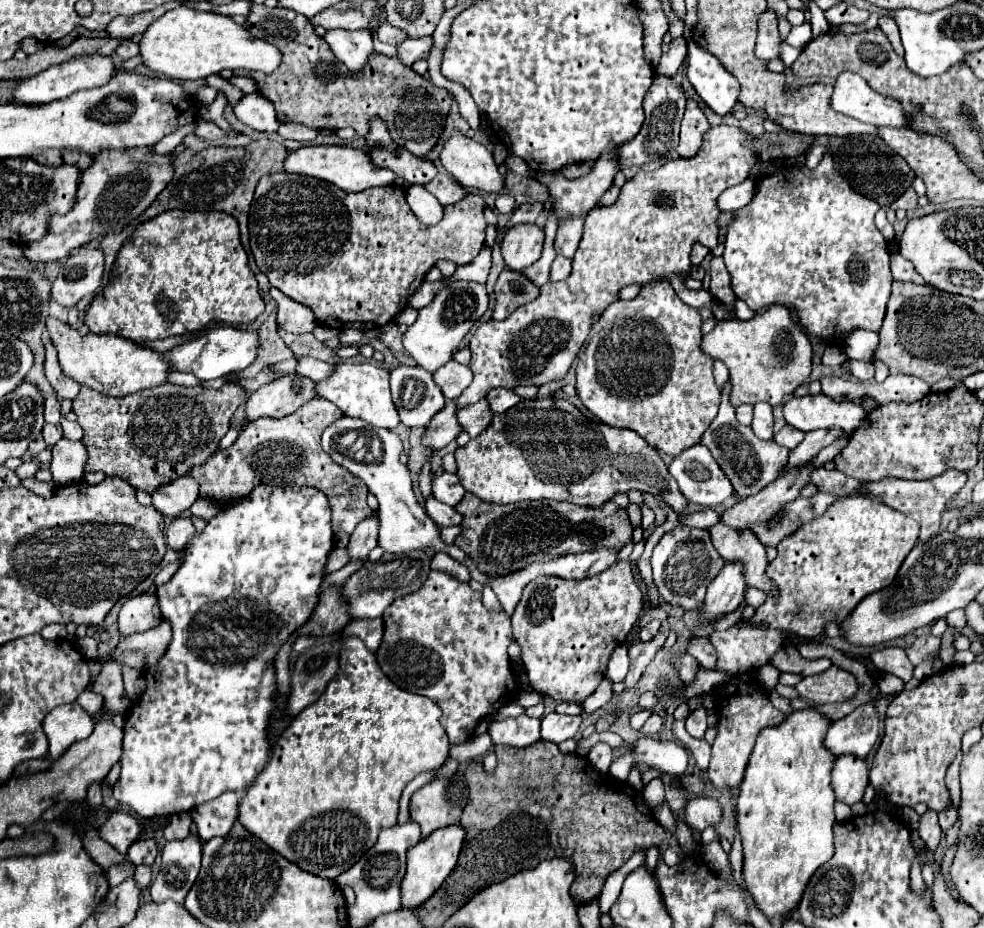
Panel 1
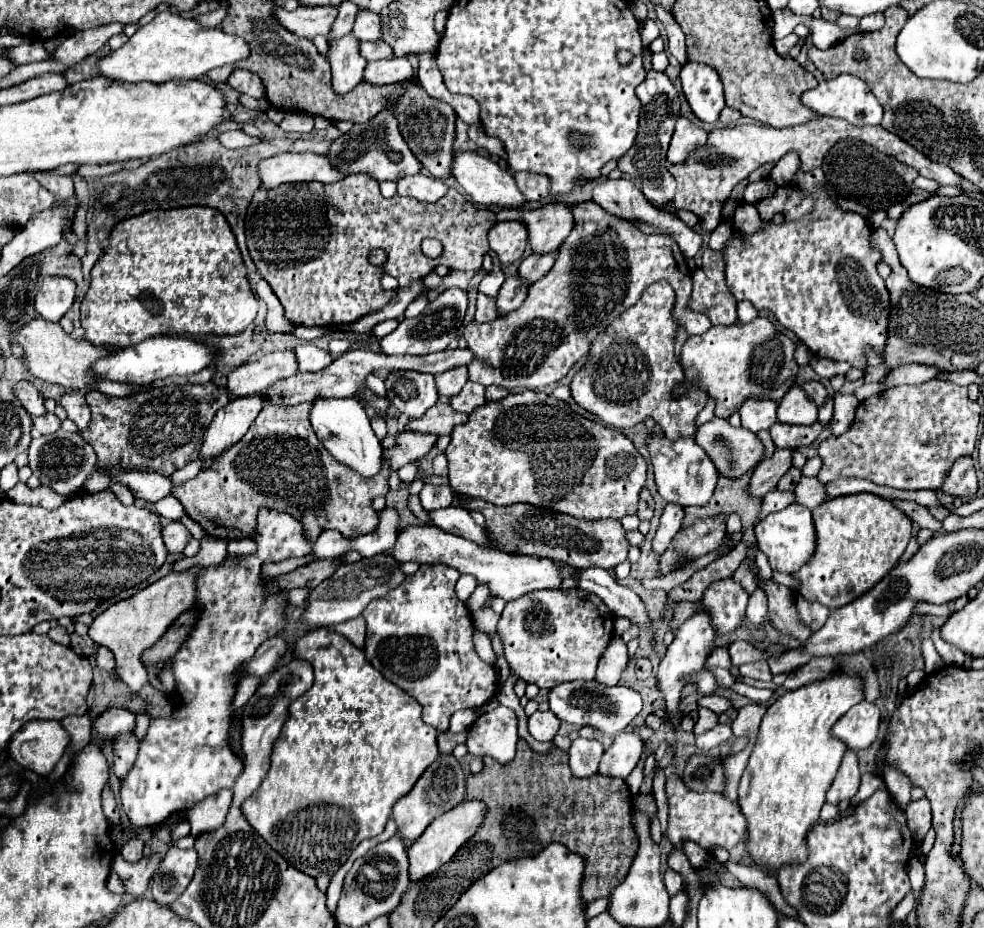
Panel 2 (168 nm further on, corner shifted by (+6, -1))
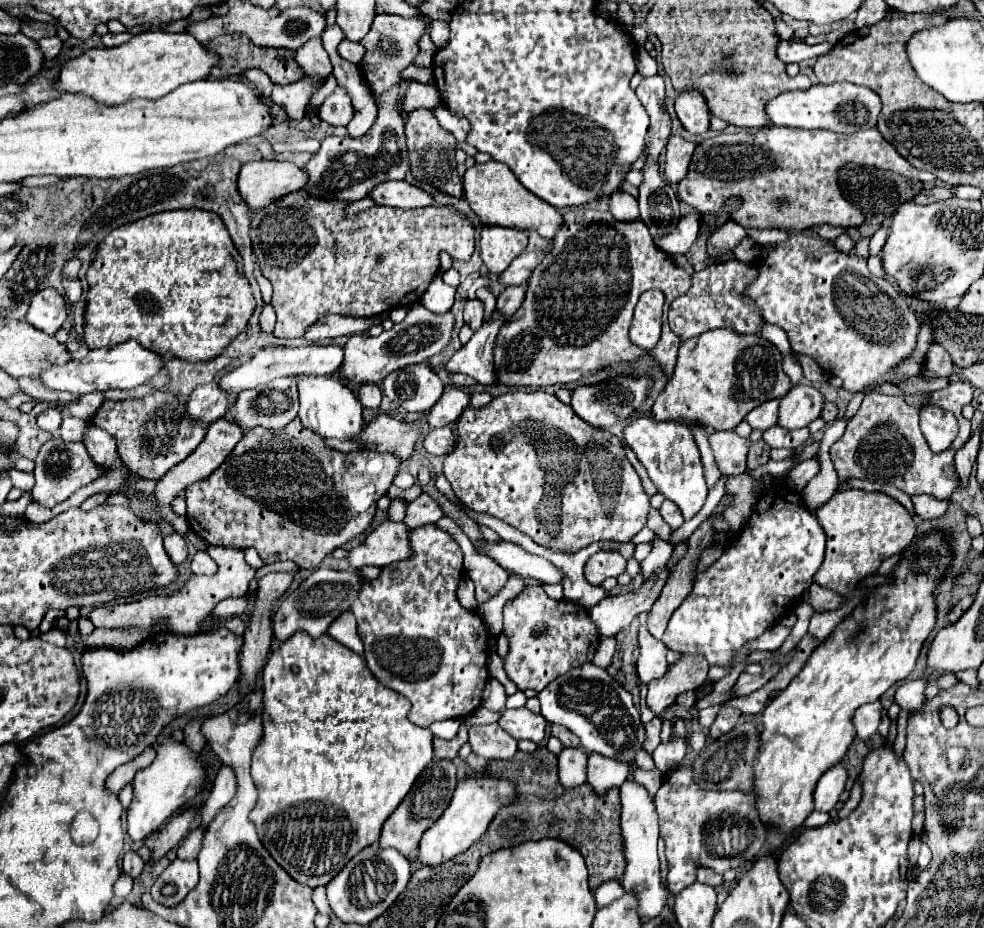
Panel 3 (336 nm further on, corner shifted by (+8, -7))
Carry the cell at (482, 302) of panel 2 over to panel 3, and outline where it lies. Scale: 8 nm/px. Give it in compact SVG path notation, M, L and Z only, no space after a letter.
M468 299L466 307L464 307L464 321L472 327L478 329L484 321L484 305L478 299Z

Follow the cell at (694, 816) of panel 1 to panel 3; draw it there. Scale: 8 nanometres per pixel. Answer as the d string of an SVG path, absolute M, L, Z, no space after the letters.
M678 767L664 777L654 805L660 819L660 837L666 843L668 889L672 895L696 881L698 863L712 867L716 873L748 867L768 833L768 827L758 821L758 813L752 807L754 795L740 791L702 791L694 785L690 767Z

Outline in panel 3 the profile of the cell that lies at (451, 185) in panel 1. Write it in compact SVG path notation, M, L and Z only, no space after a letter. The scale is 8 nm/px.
M388 181L374 189L372 199L378 205L390 205L400 209L414 209L414 207L428 207L432 205L432 195L408 181Z

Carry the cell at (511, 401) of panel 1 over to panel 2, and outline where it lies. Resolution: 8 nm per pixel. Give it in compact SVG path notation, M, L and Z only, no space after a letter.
M466 383L466 387L462 387L462 391L454 395L454 399L450 399L454 411L462 411L462 413L472 413L474 407L480 407L484 403L486 403L484 387L480 383Z

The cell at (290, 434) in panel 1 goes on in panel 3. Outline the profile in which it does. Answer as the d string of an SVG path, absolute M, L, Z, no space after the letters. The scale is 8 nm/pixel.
M296 417L282 429L252 427L244 433L232 455L208 479L202 479L186 489L186 517L192 531L210 545L236 549L254 547L266 565L288 559L300 569L314 569L328 553L360 537L370 527L376 503L390 489L398 469L400 461L392 453L334 451L316 437L316 433L304 429Z

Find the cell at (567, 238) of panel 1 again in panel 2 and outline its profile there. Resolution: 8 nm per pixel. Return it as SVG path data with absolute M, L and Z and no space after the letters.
M550 253L550 255L544 255L544 257L530 255L520 263L516 275L520 279L524 279L528 285L532 285L532 283L536 283L540 277L544 277L550 271L550 267L554 265L554 257L556 257L556 253Z

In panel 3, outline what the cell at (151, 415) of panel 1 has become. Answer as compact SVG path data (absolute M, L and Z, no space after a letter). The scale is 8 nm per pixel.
M154 391L144 399L104 401L92 417L92 423L116 439L118 459L130 473L152 481L158 481L168 469L184 461L200 445L208 429L204 423L194 421L184 411L182 401L168 391Z

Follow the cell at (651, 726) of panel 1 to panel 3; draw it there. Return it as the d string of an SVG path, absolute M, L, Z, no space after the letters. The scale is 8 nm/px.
M654 717L652 721L648 721L644 725L646 729L646 739L644 739L644 749L648 753L652 753L658 745L660 745L660 729L662 729L662 721L658 717Z

